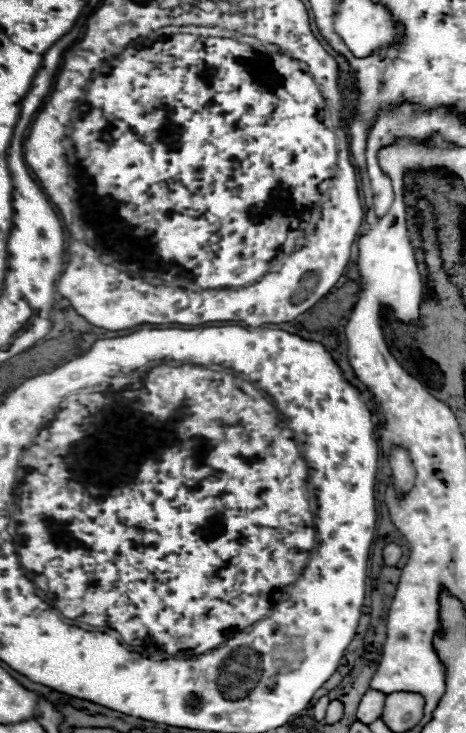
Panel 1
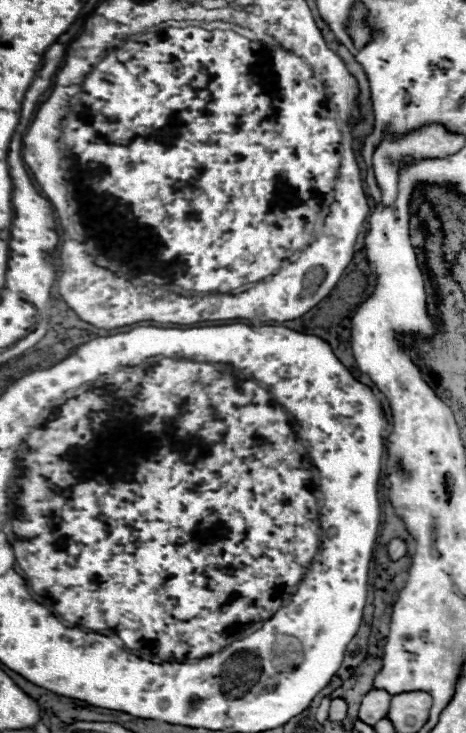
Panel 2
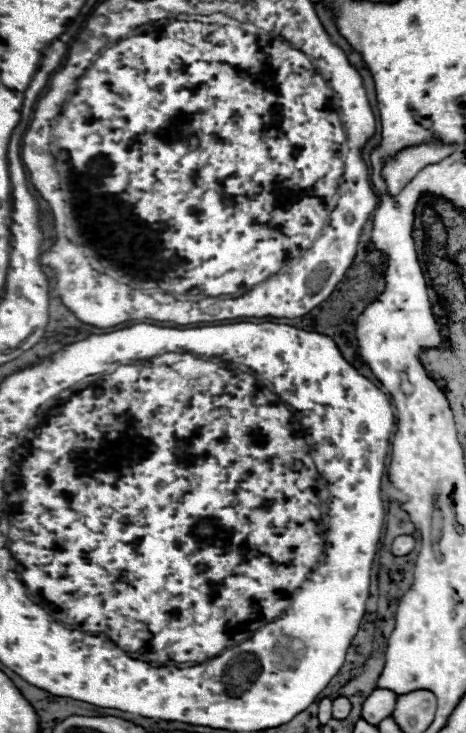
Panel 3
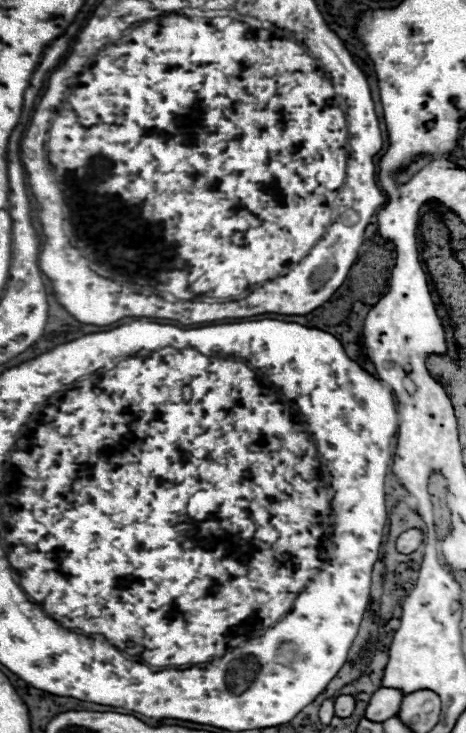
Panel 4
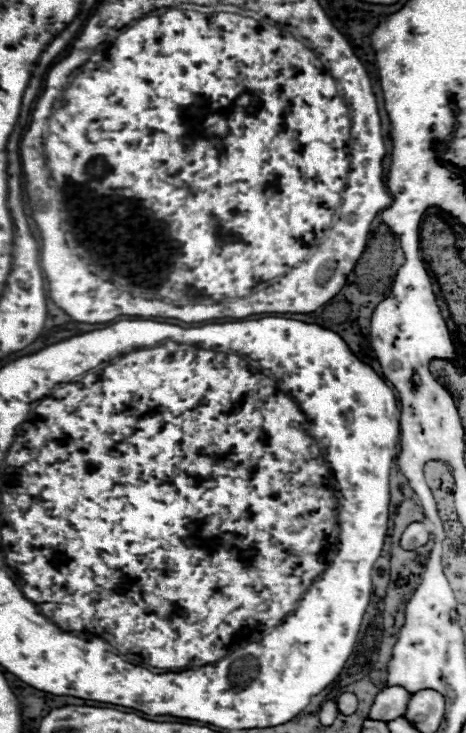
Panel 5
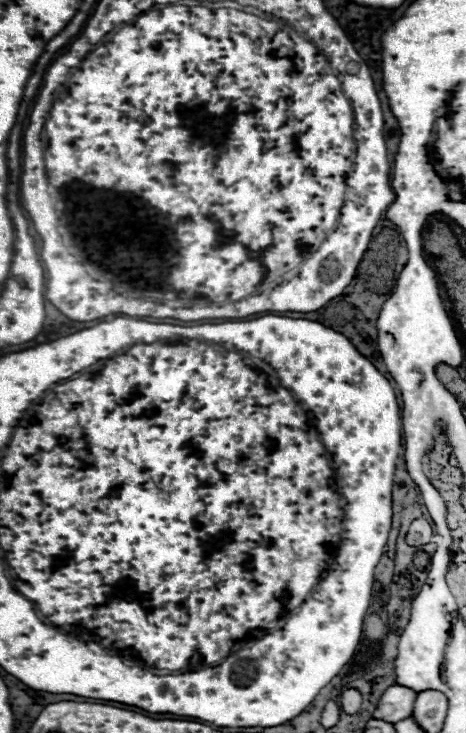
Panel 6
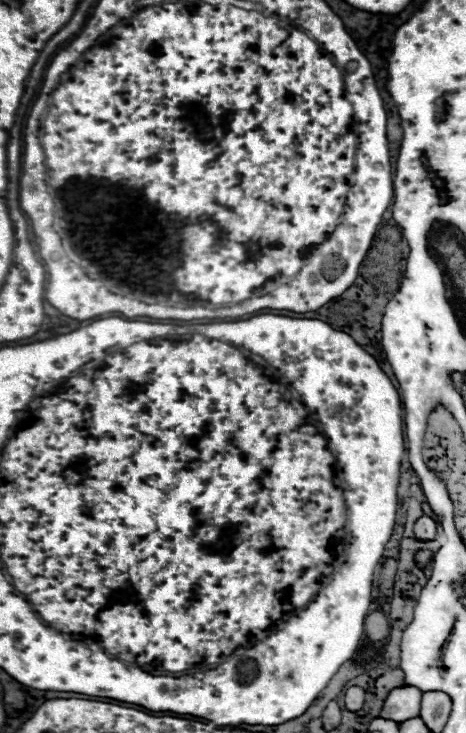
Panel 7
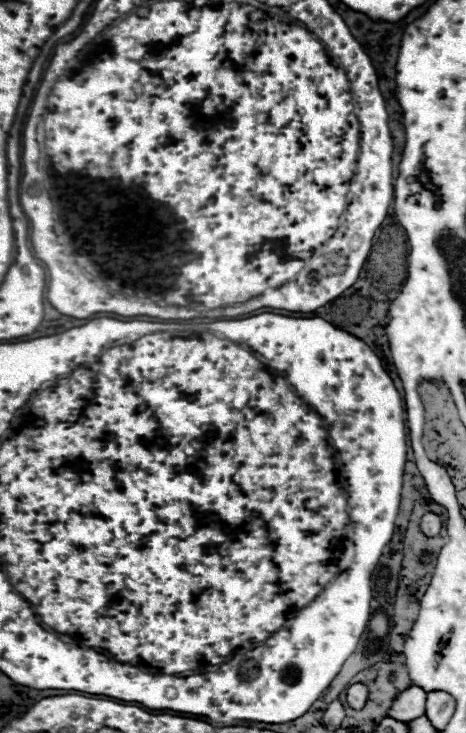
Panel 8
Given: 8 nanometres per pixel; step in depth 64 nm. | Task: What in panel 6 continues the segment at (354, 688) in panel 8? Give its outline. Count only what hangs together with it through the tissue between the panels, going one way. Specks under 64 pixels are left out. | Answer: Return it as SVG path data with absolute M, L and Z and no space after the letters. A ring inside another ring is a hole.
M350 688L350 690L346 690L346 692L342 694L340 708L342 708L346 714L354 714L354 712L358 712L360 706L362 706L362 694L360 694L358 690Z

